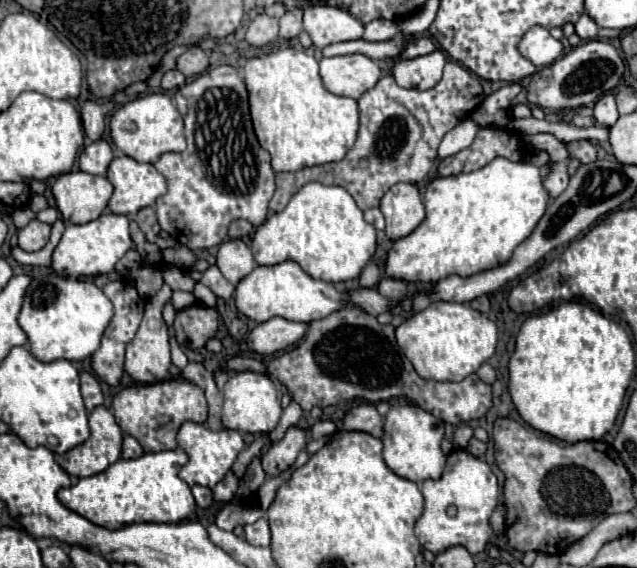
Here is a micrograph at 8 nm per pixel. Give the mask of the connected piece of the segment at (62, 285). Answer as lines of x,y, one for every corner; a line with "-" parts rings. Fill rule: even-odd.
26,267
26,273
32,277
32,283
26,291
18,323
28,335
32,355
44,363
56,359
82,361
90,357
98,349
102,333
112,319
114,309
110,299
92,279
62,277
46,267

